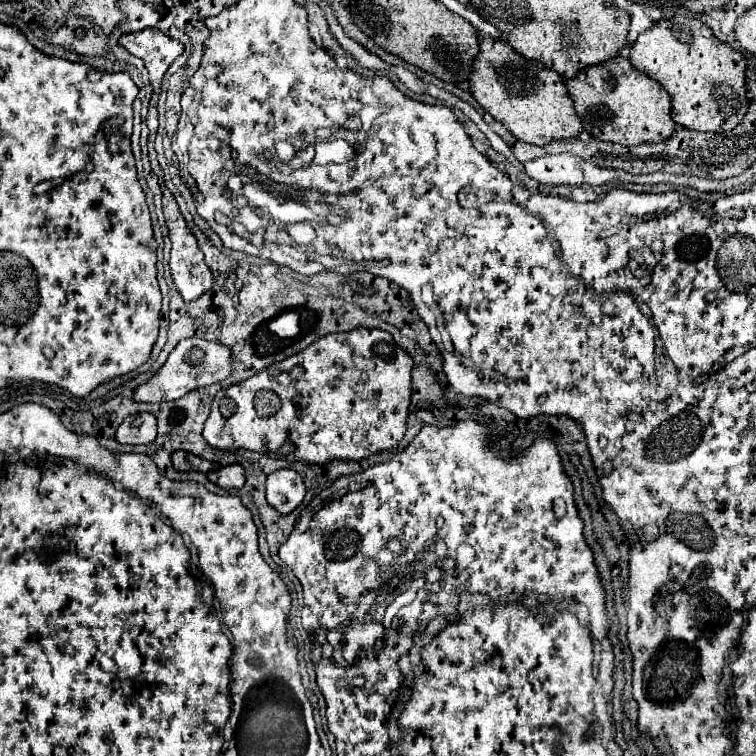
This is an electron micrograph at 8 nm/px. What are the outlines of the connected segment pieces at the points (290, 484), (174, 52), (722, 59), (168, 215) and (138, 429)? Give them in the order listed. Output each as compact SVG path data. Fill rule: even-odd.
M277 470L267 476L267 502L279 514L291 514L305 498L305 484L295 470Z
M145 28L143 32L123 34L119 44L145 62L147 72L151 72L153 84L159 82L161 72L165 72L171 62L183 54L183 44L159 32L157 28Z
M673 16L669 20L655 22L655 26L647 32L641 32L635 44L629 48L629 60L639 72L655 78L667 90L671 96L671 116L679 126L701 132L719 130L721 120L741 120L747 112L749 100L745 90L745 56L729 44L717 40L713 32L699 20Z
M159 182L159 184L161 184L161 190L163 190L163 214L165 214L165 220L167 220L167 226L169 226L169 238L173 242L171 260L169 260L173 282L175 282L177 290L181 292L183 300L191 302L191 300L199 298L201 294L205 294L205 292L209 292L213 288L213 276L211 276L209 266L205 264L205 256L199 250L199 244L197 244L193 232L187 228L187 224L185 224L181 212L179 212L179 206L175 204L175 196L167 190L167 186L163 182Z
M133 414L117 428L119 444L151 444L157 438L157 420L153 414Z

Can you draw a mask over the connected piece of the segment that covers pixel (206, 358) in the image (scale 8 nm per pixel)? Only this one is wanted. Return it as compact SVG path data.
M189 338L181 340L173 352L169 354L167 362L161 366L161 370L145 384L141 384L133 400L137 402L169 402L169 400L179 400L191 390L197 390L201 386L211 386L215 382L223 382L231 374L231 348L219 342L207 342L203 338Z

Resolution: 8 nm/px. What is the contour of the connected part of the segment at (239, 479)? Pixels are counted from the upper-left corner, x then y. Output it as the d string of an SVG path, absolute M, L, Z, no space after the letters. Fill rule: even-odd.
M231 464L231 466L219 468L215 484L221 486L221 488L227 488L227 490L231 490L231 488L239 490L239 488L243 488L243 484L245 484L243 466L241 464Z

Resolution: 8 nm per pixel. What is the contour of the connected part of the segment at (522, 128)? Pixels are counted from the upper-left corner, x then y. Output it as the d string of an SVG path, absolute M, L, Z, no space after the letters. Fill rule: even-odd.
M479 38L479 54L471 64L469 86L473 98L521 142L543 146L553 140L575 138L581 132L581 120L567 96L563 78L541 62L527 60L503 40Z

